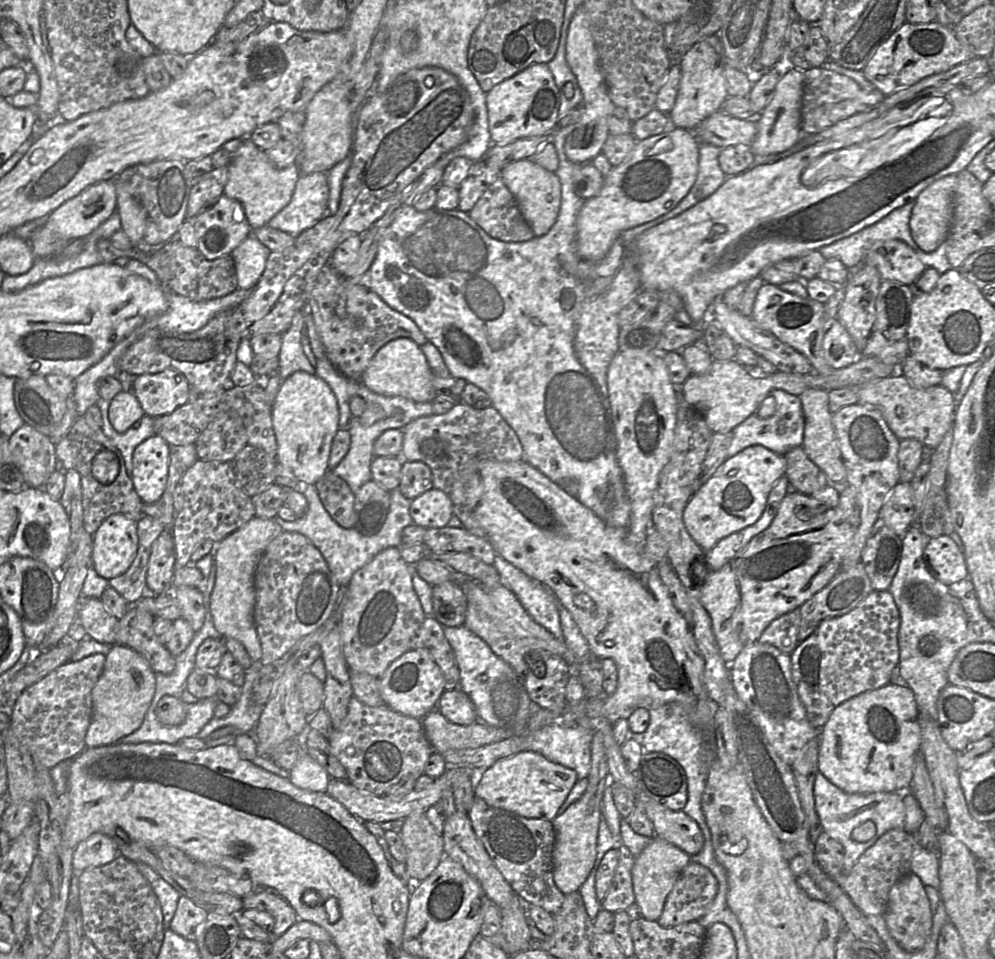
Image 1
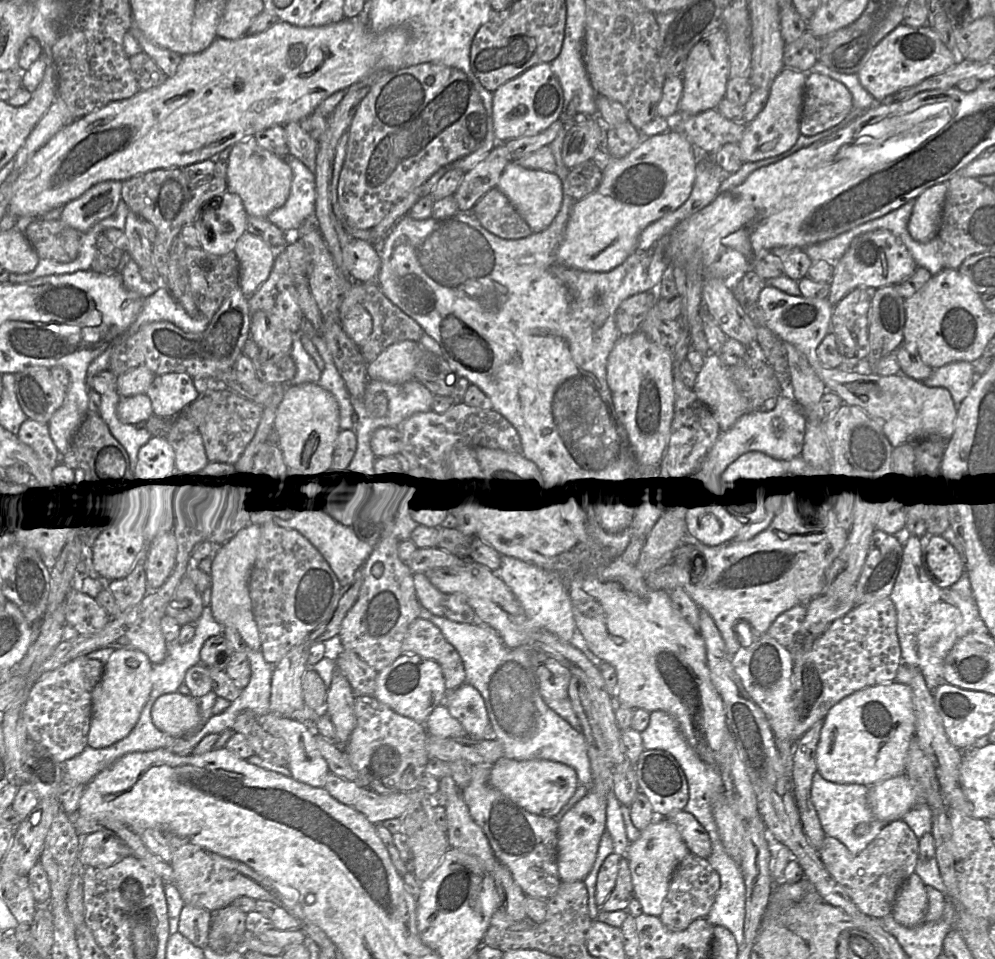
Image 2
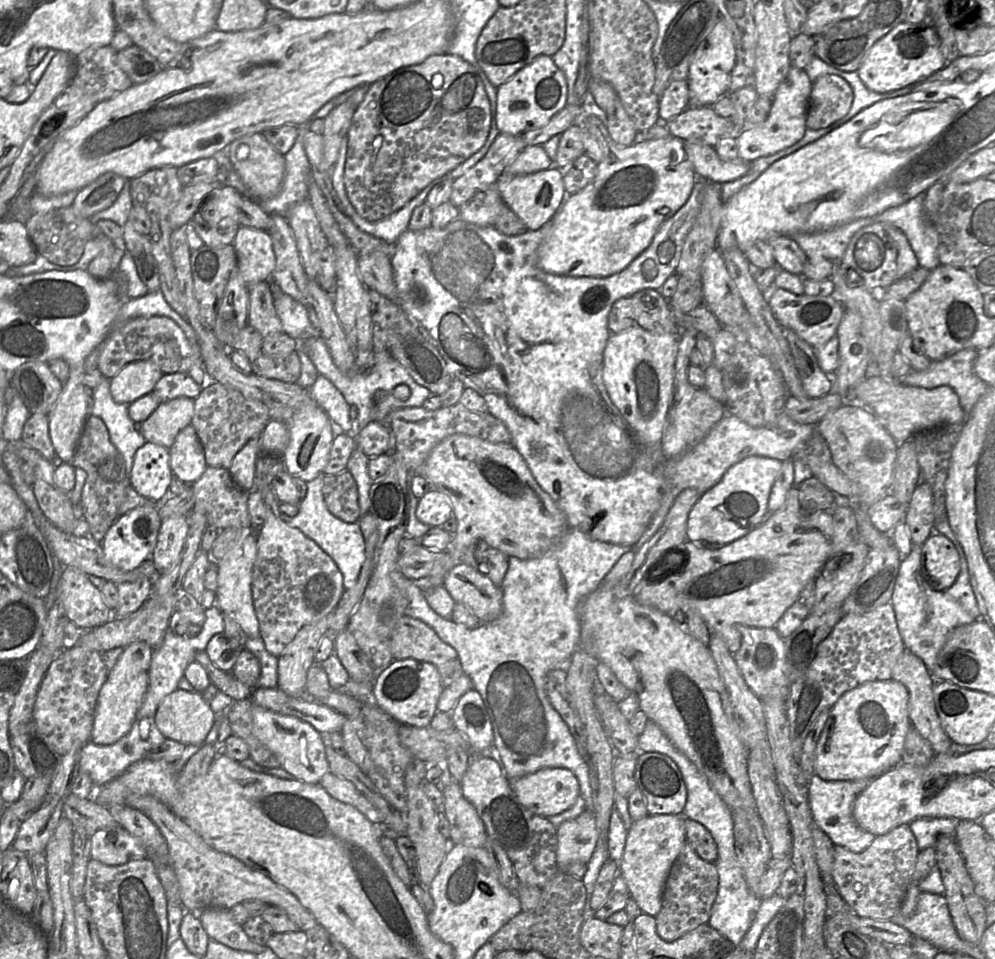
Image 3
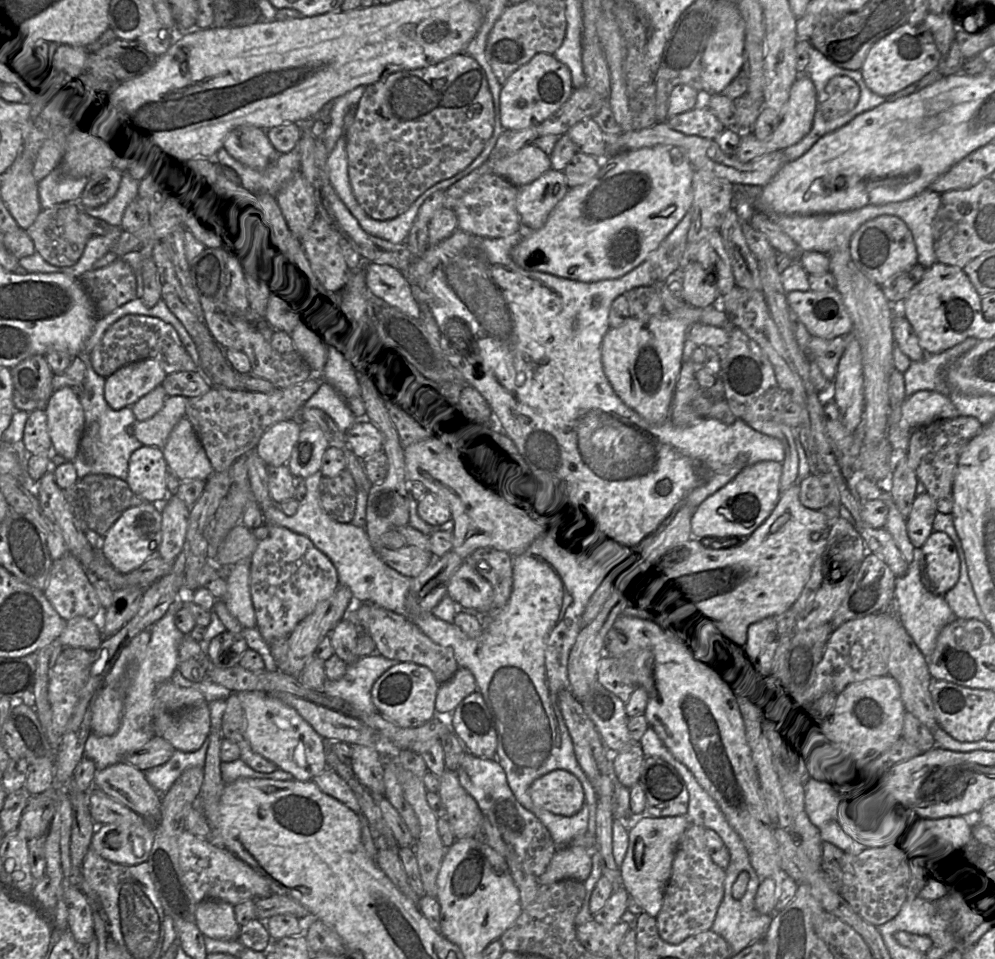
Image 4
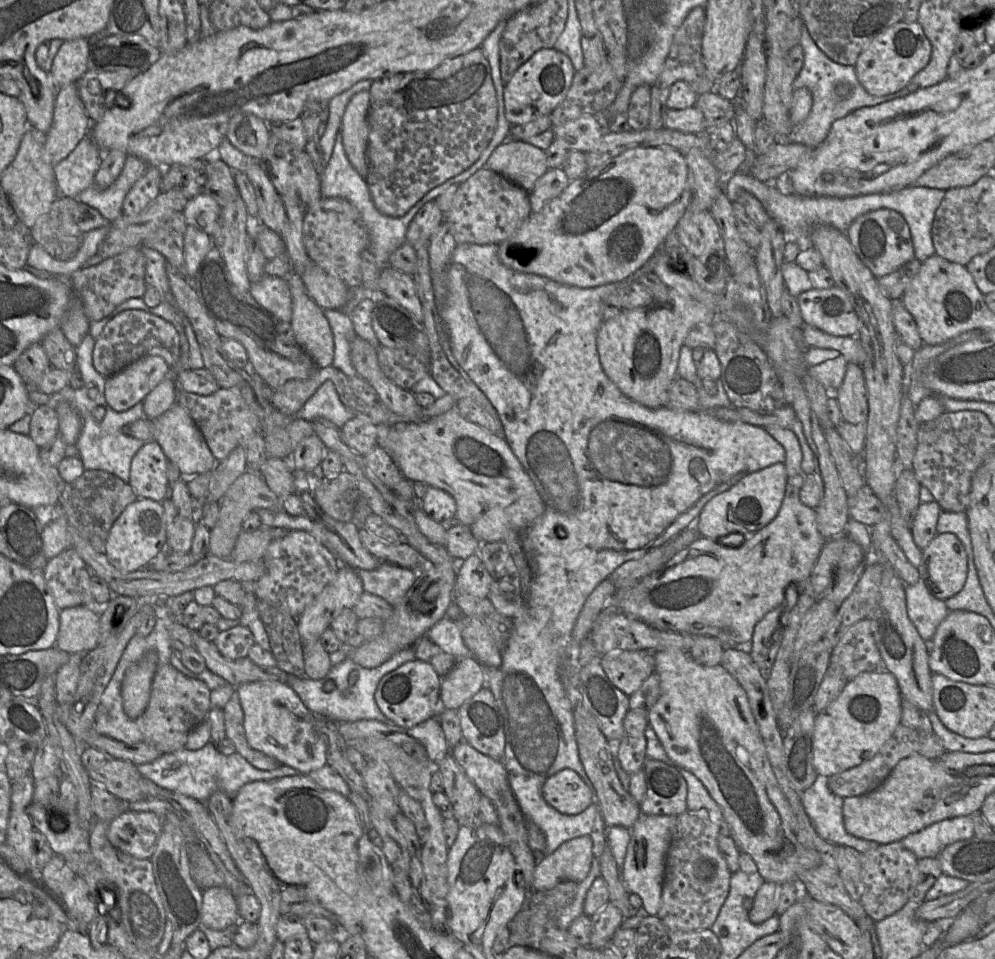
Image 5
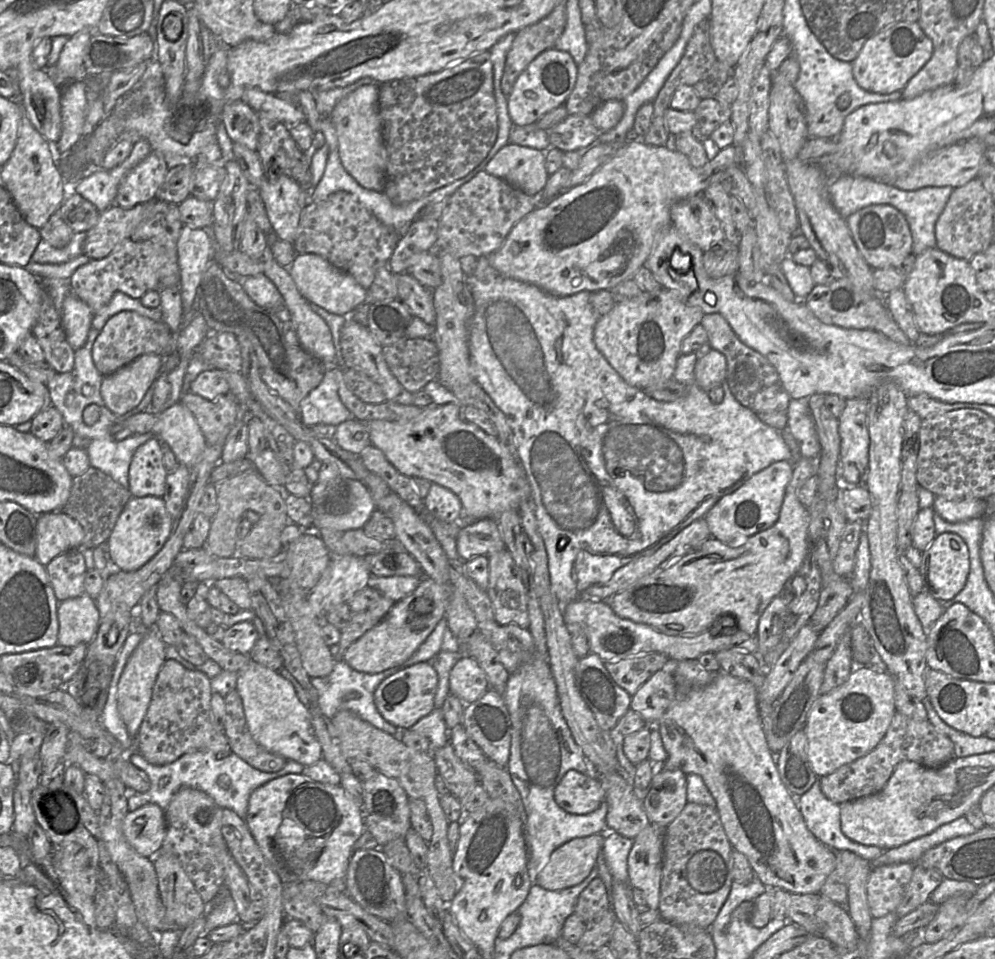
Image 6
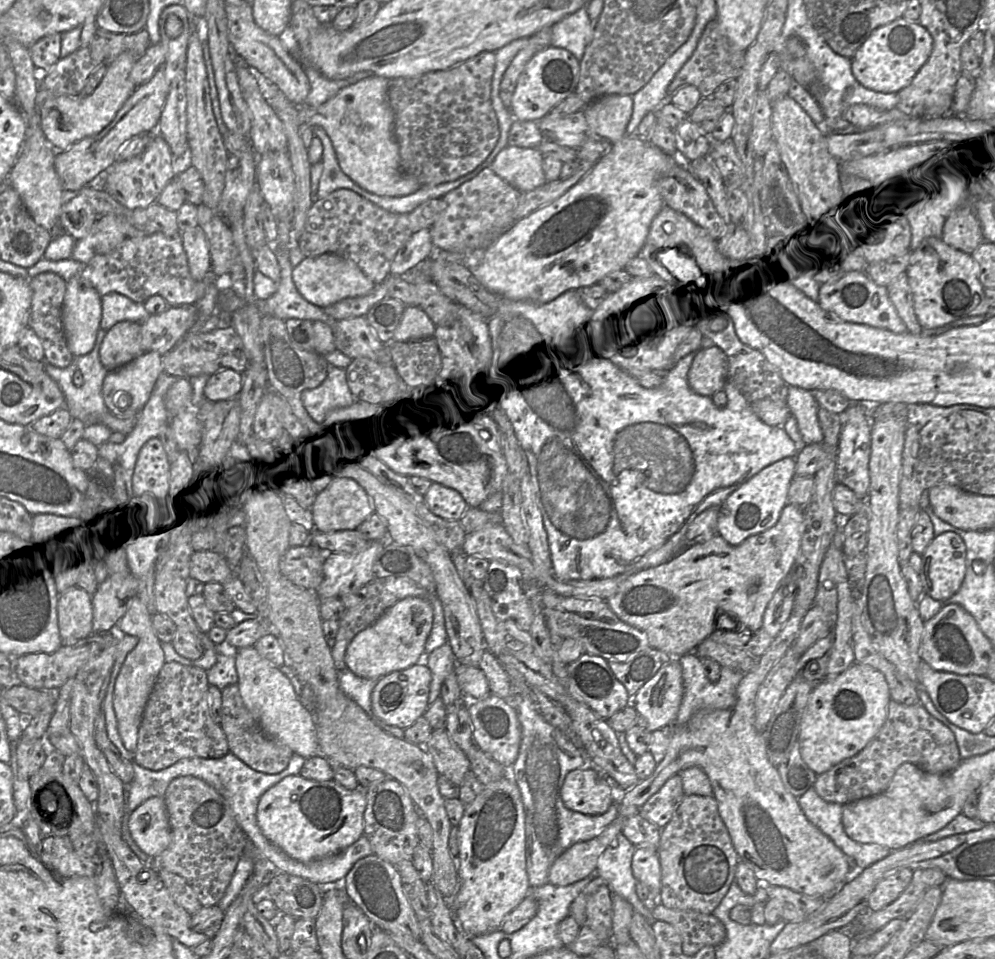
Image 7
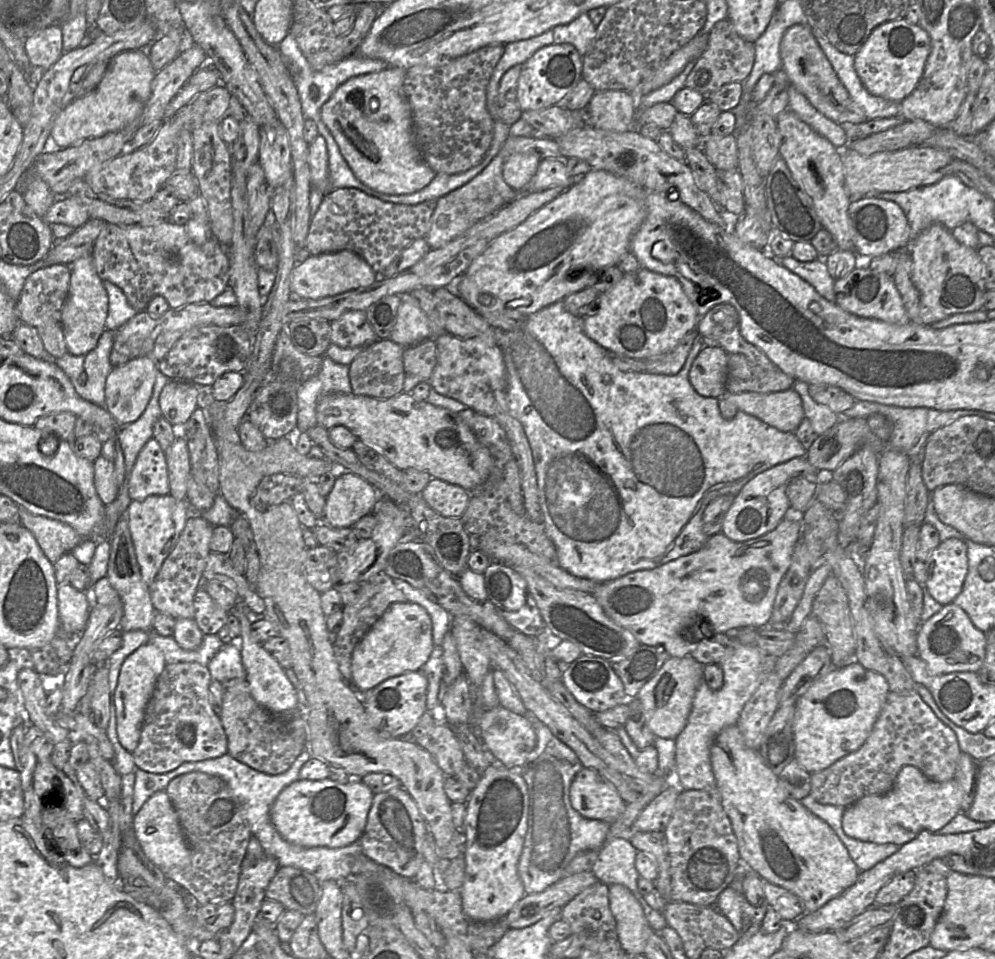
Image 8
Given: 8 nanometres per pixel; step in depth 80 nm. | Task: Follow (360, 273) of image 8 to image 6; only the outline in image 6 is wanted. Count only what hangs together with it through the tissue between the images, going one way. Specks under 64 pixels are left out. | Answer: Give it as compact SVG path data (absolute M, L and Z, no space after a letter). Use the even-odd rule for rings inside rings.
M298 254L289 271L298 291L306 300L331 313L347 316L369 299L367 290L353 276L336 268L320 255Z

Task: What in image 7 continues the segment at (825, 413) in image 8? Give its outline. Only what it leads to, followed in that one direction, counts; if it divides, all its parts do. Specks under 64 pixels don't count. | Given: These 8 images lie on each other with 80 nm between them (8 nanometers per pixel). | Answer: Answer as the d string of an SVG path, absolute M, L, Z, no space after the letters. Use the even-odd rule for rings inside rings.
M788 386L786 402L791 416L797 420L798 429L806 445L823 442L823 433L818 421L819 404L811 391Z

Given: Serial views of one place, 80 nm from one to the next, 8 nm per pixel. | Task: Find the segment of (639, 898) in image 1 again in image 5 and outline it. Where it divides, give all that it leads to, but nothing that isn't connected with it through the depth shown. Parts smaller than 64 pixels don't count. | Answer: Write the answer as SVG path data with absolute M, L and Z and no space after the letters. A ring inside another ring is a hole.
M642 814L630 829L631 838L624 861L623 877L629 891L642 898L643 908L649 916L656 916L660 908L665 858L676 822L677 816Z

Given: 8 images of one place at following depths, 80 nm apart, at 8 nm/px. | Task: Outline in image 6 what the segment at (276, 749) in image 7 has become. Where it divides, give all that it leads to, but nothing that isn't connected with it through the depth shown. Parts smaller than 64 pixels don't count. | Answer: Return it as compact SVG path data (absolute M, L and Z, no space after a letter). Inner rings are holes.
M233 689L225 696L224 700L224 733L232 753L260 771L273 773L281 770L287 760L280 755L267 751L251 736L238 691Z

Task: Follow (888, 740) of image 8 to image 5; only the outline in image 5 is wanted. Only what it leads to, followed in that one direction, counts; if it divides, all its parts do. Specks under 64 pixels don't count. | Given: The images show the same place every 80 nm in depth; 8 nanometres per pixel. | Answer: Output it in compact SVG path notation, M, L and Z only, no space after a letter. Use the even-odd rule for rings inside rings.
M900 724L889 741L875 756L856 767L829 777L828 787L833 794L843 799L861 796L874 791L882 785L898 762L904 758L923 756L929 759L936 759L945 752L948 751L945 750L941 740L933 732L923 732Z

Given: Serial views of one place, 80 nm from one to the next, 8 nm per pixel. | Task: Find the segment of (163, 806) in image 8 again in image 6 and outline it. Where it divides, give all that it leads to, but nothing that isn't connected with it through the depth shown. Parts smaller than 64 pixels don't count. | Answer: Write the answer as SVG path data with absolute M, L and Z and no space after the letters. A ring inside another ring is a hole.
M154 803L128 811L123 821L123 833L139 855L153 859L166 836L165 811Z

